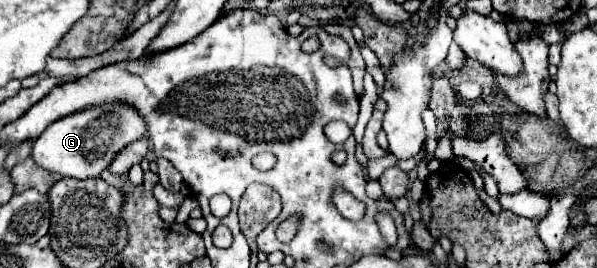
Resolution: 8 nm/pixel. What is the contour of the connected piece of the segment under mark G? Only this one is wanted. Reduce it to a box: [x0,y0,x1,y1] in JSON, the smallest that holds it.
[32,103,148,177]

